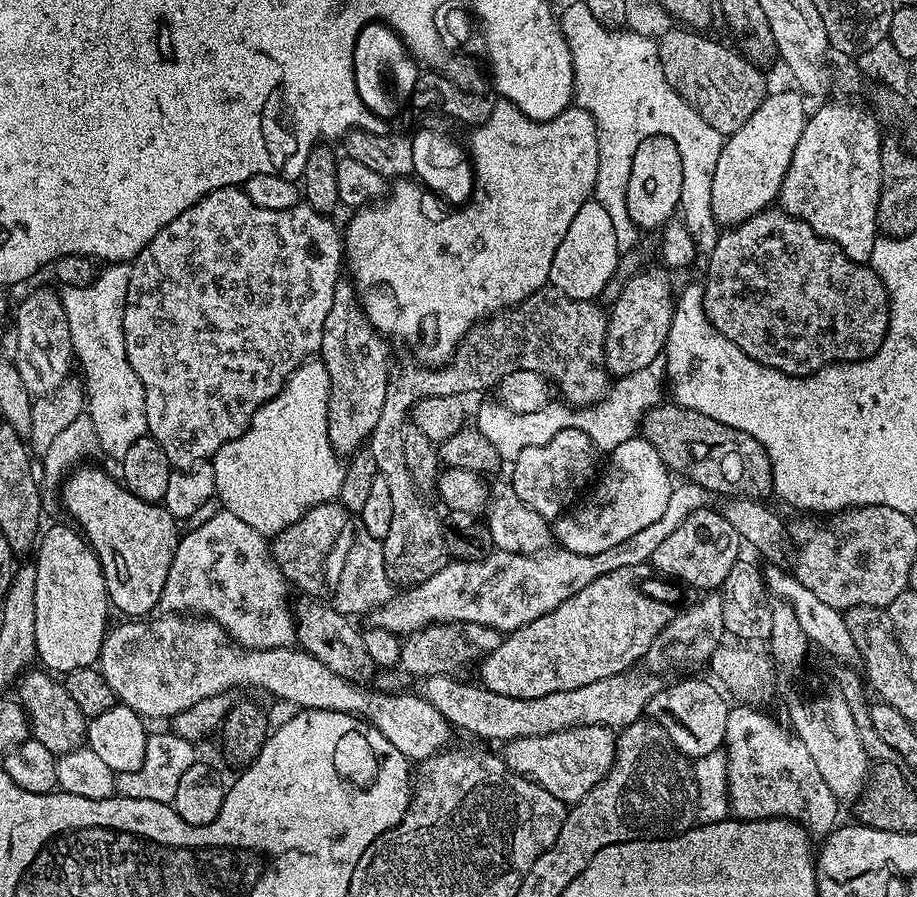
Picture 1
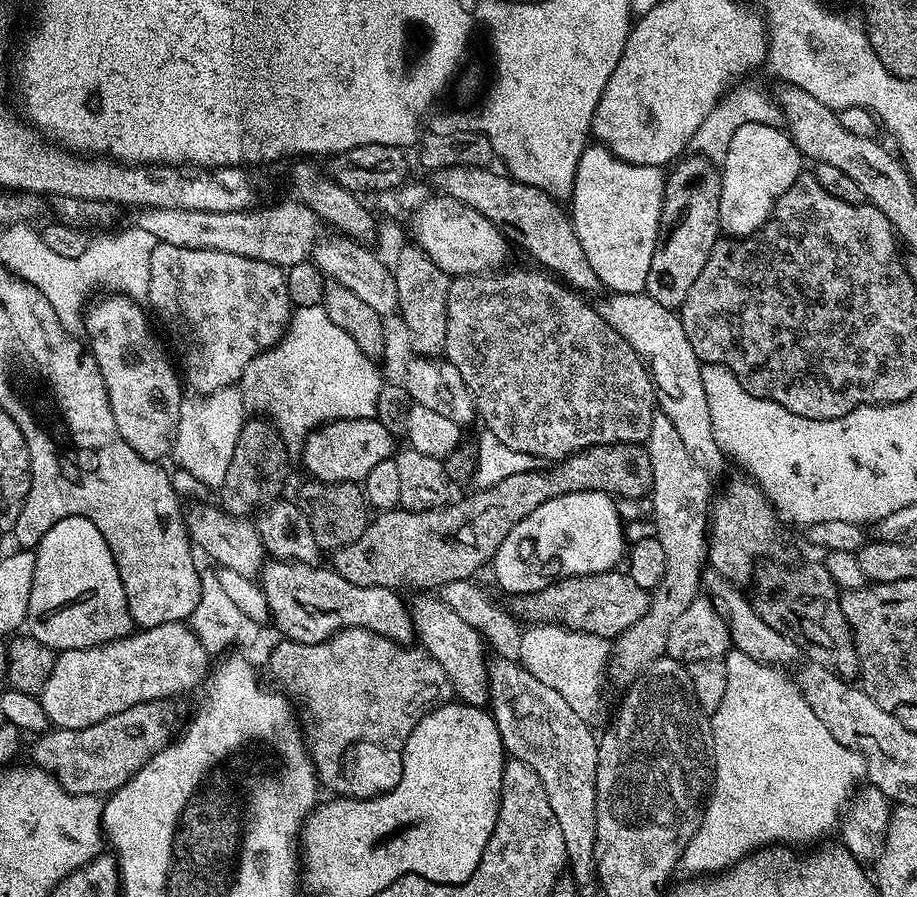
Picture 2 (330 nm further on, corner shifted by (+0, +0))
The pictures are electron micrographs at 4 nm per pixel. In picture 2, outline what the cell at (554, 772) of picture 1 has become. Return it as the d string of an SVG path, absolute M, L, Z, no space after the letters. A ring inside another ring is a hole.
M416 594L410 600L412 627L419 647L446 670L446 678L450 678L452 691L465 704L484 706L489 703L488 666L489 653L486 643L477 630L466 622L462 613L456 613L436 594Z

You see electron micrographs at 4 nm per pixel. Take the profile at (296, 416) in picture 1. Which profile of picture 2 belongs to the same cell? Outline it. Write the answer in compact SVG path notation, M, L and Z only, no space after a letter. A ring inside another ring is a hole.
M323 306L297 307L284 330L284 337L273 348L268 348L248 363L238 382L238 389L249 413L275 424L285 444L300 446L315 428L330 420L375 416L382 385L376 364L373 357L358 350L358 342L354 342L342 326L334 326L334 322L330 322L330 314L326 314Z

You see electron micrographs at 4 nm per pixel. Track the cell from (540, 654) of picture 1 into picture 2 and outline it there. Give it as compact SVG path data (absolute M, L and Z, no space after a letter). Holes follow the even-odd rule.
M275 558L269 559L265 563L264 567L260 570L258 577L258 583L261 591L264 592L266 598L266 606L268 607L268 615L271 623L276 623L276 628L281 633L279 634L285 640L292 640L295 644L317 644L323 640L330 639L333 634L340 632L344 628L365 628L370 630L374 634L378 634L382 638L390 638L394 642L408 646L413 643L414 640L414 629L412 627L412 613L406 600L403 600L401 593L395 588L379 588L378 586L354 586L354 582L346 582L346 578L342 578L340 574L336 572L336 569L331 566L313 566L311 564L302 564L294 560L278 560Z

